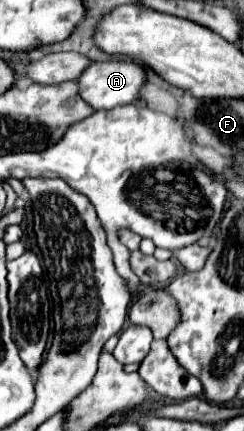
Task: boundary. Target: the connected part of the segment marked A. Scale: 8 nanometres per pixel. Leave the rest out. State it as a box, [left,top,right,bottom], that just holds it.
[79,59,147,109]

